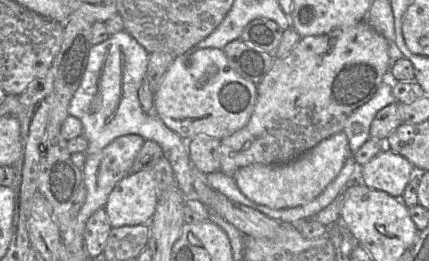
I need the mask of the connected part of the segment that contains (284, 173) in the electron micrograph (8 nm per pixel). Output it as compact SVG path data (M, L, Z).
M344 132L336 133L296 159L279 165L253 163L238 169L232 176L240 191L251 201L272 209L304 205L316 198L338 175L351 155Z

